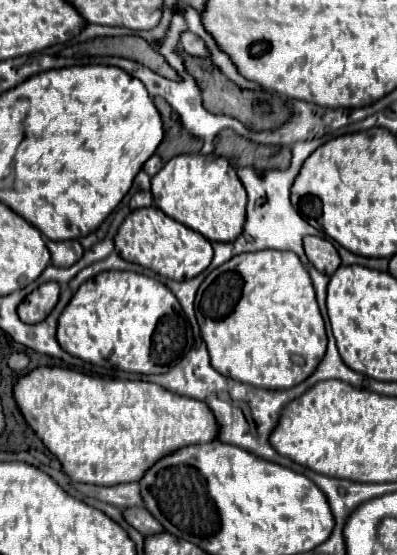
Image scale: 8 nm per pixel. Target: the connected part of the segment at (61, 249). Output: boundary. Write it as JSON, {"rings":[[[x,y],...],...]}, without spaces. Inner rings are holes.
{"rings":[[[47,240],[47,248],[51,252],[51,264],[55,266],[71,266],[79,256],[83,256],[83,248],[77,240],[69,242],[51,242]]]}

